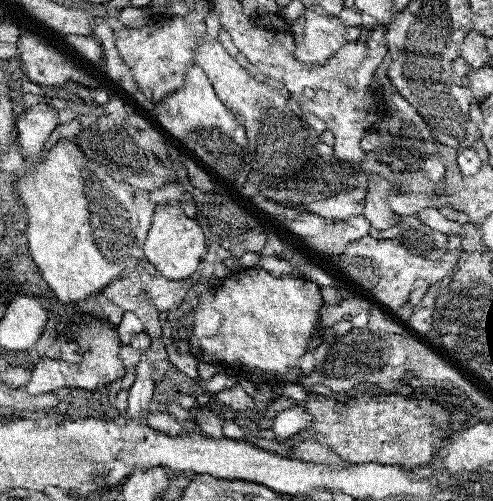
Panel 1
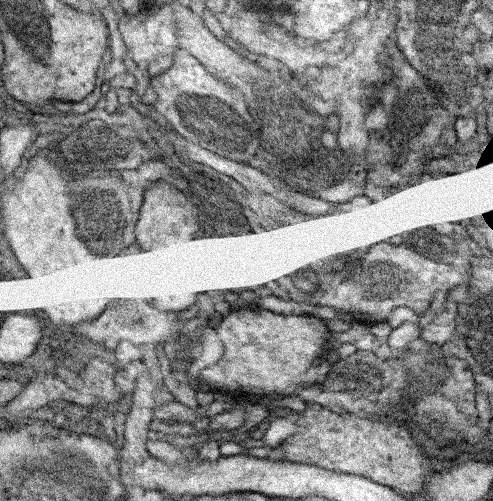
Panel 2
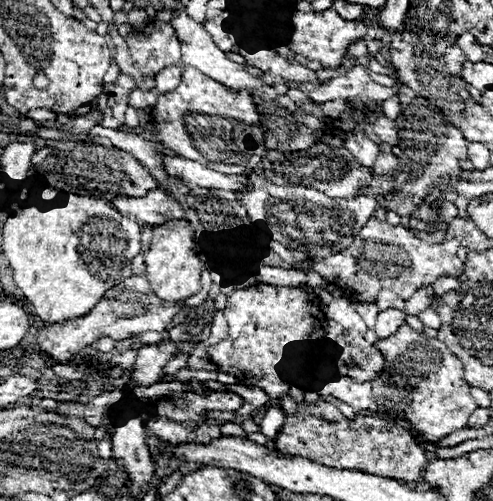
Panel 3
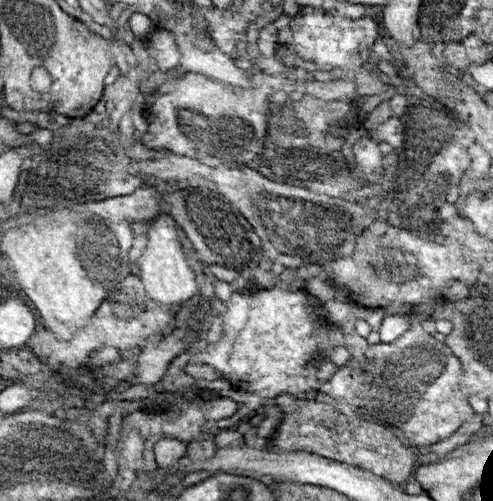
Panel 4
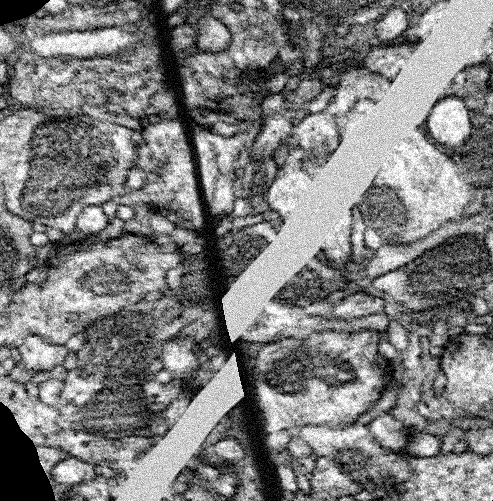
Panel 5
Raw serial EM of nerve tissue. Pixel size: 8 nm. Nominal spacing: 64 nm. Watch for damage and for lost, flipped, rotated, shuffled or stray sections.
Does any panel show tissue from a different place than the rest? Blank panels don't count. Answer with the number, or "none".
none

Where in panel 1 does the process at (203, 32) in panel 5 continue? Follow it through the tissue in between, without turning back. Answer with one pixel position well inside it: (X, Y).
(158, 421)

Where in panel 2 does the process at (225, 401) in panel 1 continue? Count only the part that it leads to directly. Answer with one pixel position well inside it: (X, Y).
(234, 419)

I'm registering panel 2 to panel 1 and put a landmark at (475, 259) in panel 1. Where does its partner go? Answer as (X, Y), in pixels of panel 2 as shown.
(486, 264)

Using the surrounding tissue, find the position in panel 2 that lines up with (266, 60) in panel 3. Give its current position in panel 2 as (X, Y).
(259, 43)

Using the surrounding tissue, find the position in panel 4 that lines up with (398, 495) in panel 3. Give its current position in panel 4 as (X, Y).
(392, 495)

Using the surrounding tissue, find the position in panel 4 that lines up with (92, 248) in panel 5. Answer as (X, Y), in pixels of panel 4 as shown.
(402, 303)

